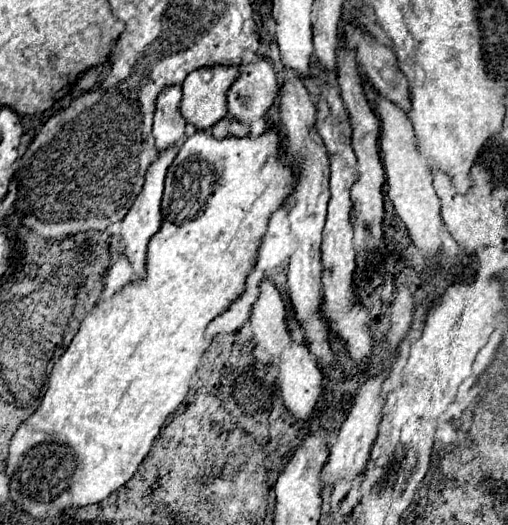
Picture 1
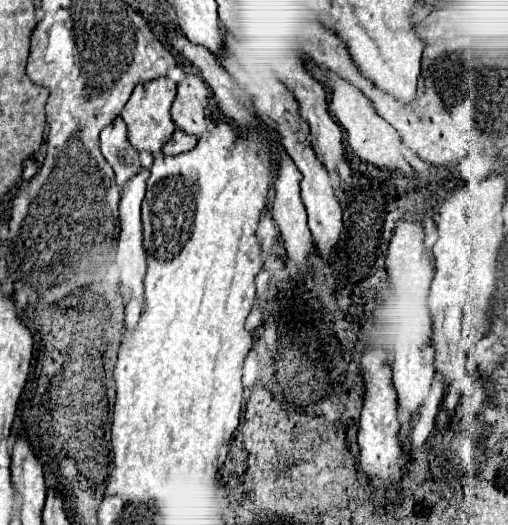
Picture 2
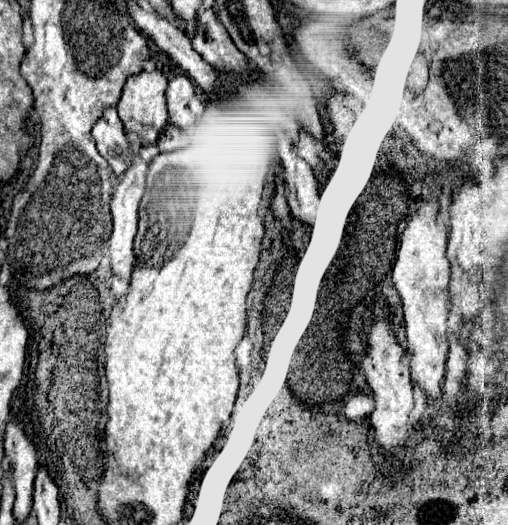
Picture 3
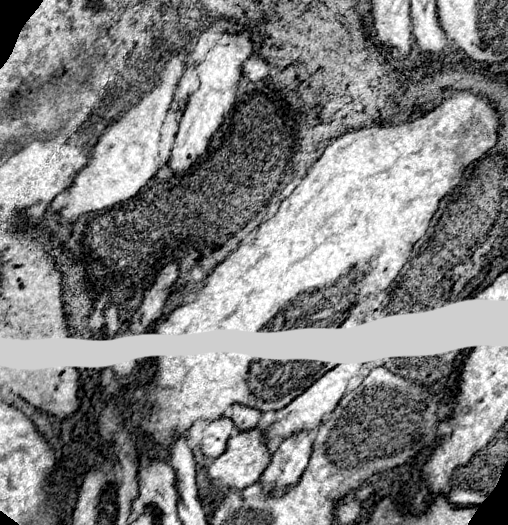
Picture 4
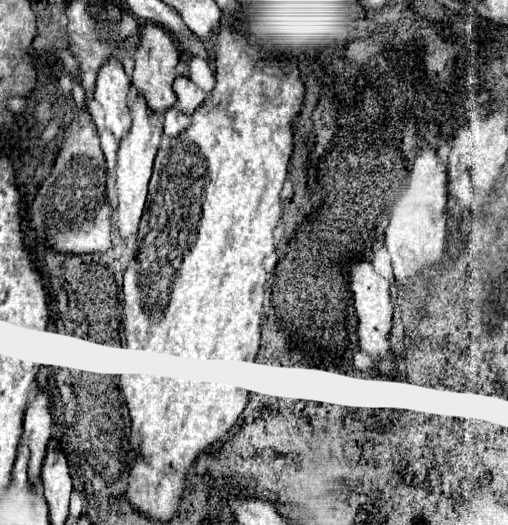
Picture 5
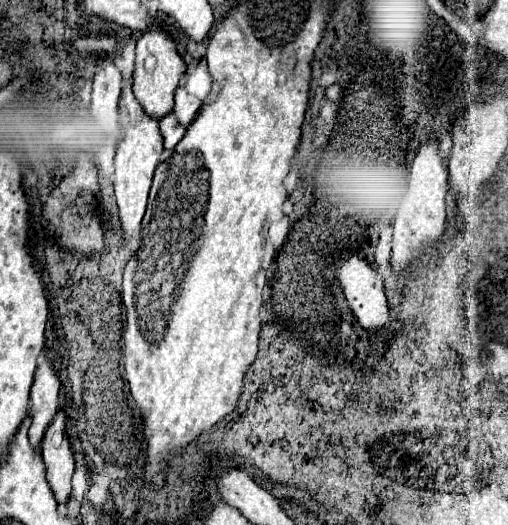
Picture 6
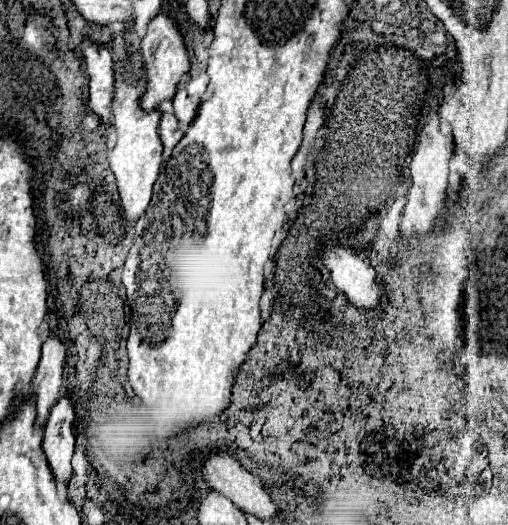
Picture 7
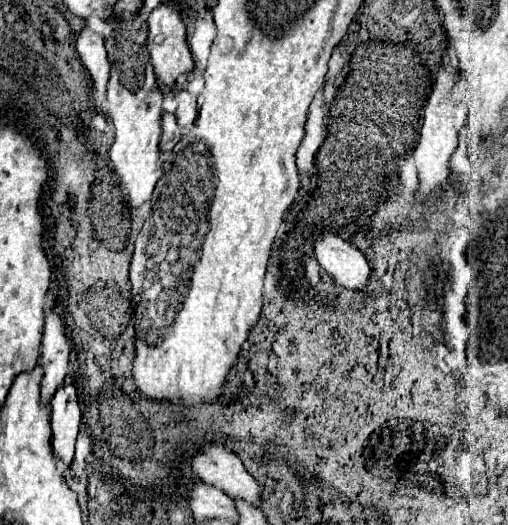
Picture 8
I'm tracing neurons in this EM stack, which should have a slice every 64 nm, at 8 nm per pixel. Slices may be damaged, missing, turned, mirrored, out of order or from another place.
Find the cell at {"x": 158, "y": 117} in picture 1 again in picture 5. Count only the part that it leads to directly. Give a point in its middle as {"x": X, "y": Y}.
{"x": 112, "y": 85}

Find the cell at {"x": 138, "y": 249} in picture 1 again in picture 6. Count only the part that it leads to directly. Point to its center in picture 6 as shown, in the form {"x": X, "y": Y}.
{"x": 138, "y": 155}

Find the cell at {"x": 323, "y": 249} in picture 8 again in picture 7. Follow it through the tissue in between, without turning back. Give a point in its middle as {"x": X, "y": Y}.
{"x": 352, "y": 271}

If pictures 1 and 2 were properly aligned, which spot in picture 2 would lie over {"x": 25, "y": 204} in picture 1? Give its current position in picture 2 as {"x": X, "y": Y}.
{"x": 20, "y": 291}

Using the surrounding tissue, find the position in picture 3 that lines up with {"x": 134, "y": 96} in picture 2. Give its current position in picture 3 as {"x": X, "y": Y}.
{"x": 126, "y": 93}

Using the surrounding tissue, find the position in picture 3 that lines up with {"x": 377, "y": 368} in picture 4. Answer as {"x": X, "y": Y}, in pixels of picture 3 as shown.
{"x": 97, "y": 262}

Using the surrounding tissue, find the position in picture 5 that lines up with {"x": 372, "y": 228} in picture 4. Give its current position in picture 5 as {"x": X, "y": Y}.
{"x": 167, "y": 334}

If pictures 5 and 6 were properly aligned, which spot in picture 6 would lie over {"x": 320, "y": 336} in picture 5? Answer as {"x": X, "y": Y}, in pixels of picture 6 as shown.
{"x": 317, "y": 352}

